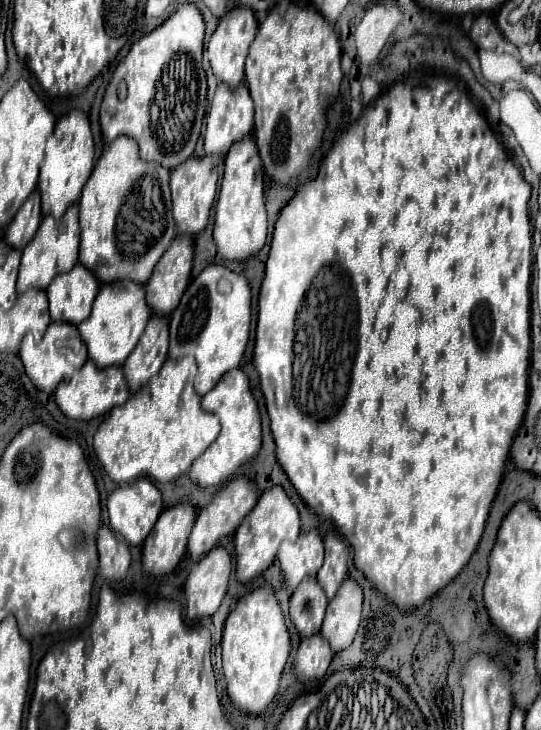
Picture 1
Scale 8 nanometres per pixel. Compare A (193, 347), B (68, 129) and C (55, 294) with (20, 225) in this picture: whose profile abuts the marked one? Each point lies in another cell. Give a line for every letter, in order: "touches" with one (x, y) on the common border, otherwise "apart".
A: apart
B: touches (40, 200)
C: apart

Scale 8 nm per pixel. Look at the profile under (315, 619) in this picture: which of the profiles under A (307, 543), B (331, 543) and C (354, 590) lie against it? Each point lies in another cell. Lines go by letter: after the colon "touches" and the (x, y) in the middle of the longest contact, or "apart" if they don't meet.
A: touches (301, 581)
B: touches (322, 588)
C: touches (323, 617)

